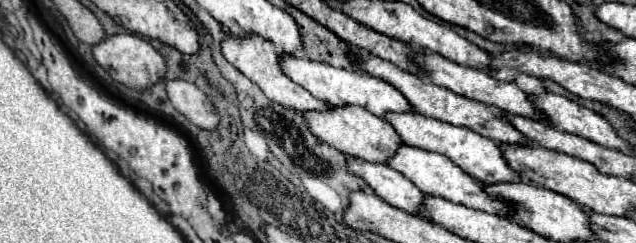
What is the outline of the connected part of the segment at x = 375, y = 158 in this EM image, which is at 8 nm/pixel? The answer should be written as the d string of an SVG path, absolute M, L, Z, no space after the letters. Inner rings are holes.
M351 104L329 106L327 110L303 112L303 120L305 120L309 132L313 132L313 136L317 136L321 142L327 142L329 146L337 148L339 152L367 160L367 162L379 162L379 164L387 162L401 144L399 134L393 130L393 126L389 126L379 116L373 116L365 108L357 108Z

